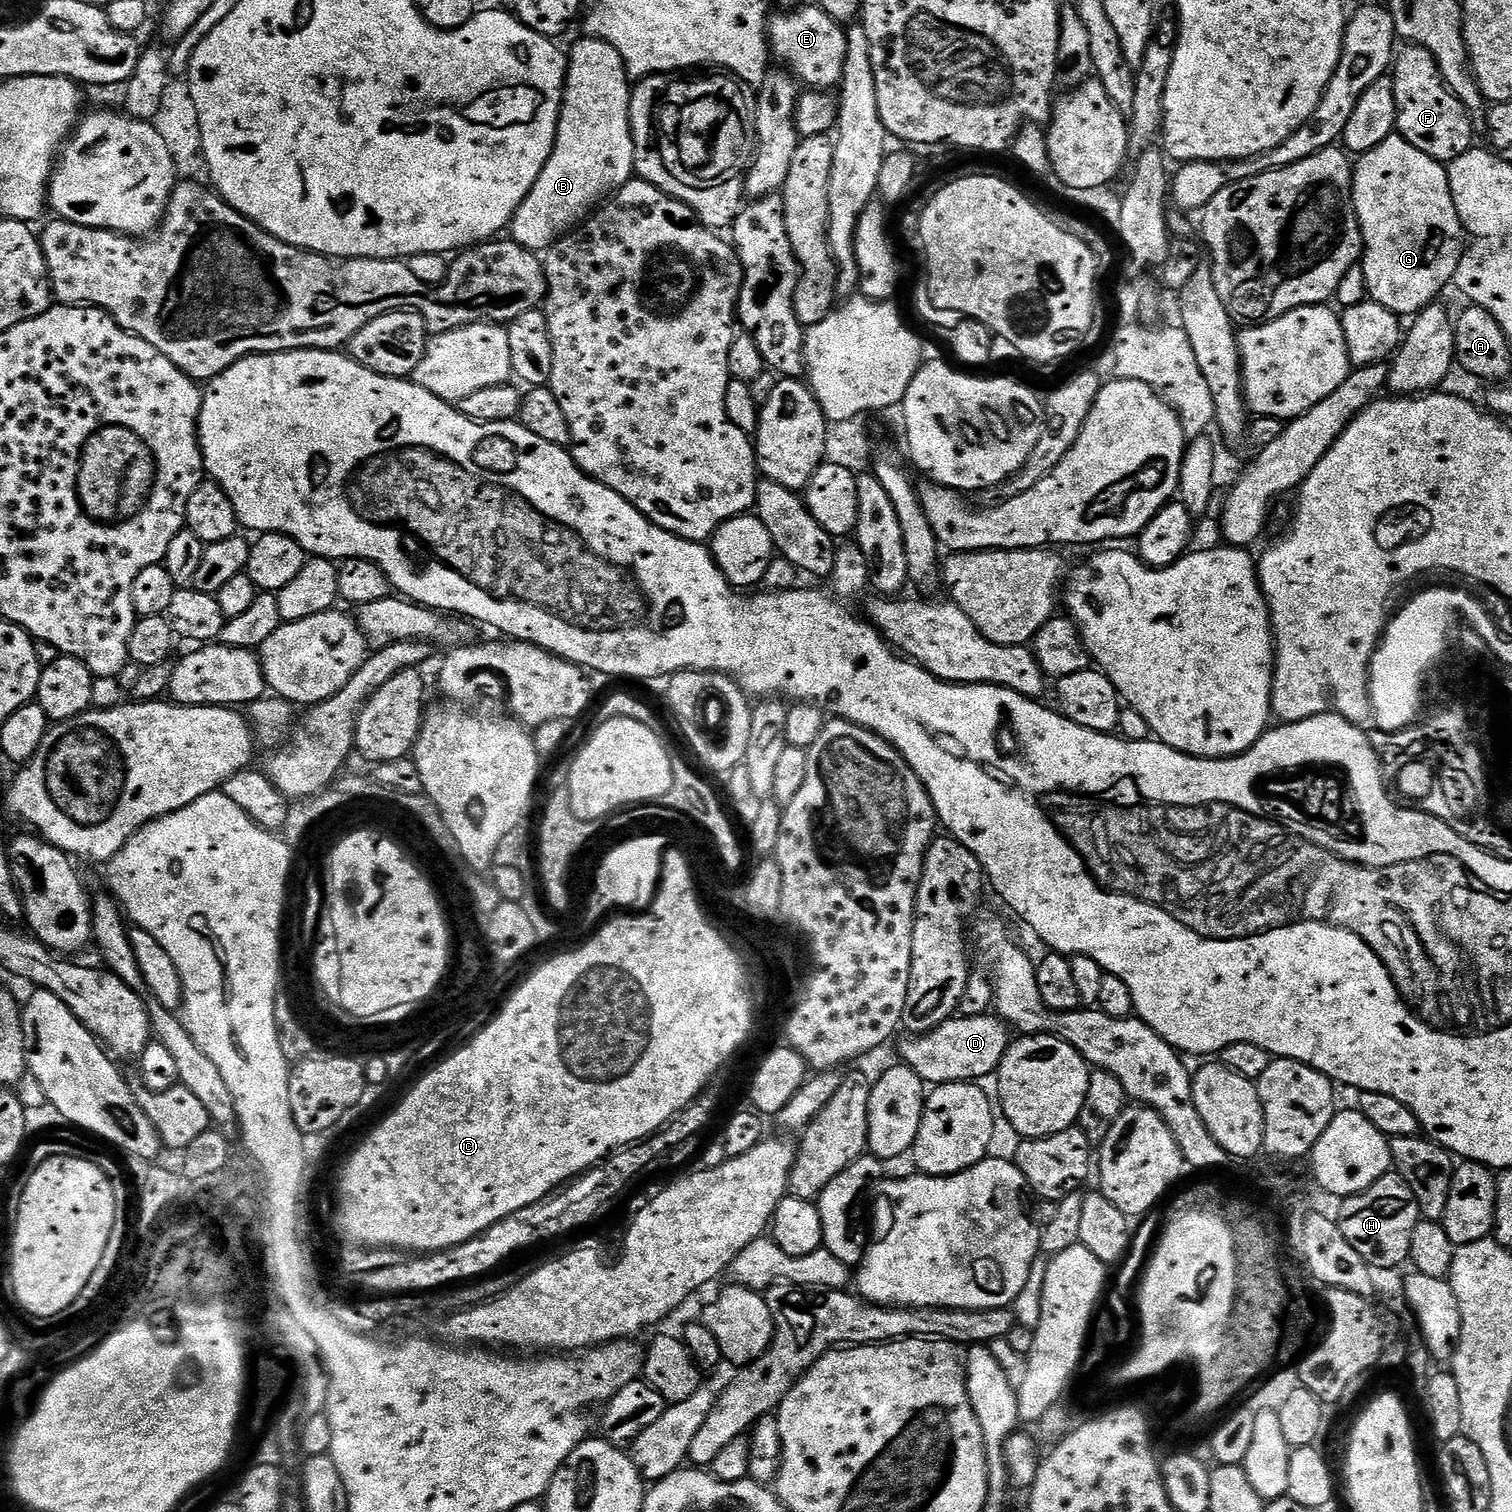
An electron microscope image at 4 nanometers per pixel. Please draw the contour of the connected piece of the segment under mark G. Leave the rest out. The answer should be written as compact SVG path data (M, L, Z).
M1399 134L1388 136L1380 145L1376 145L1368 152L1363 153L1363 155L1355 161L1352 169L1352 206L1356 209L1356 217L1360 223L1360 233L1364 235L1362 267L1364 269L1364 277L1366 278L1366 286L1368 287L1368 296L1376 304L1386 306L1386 310L1390 310L1398 317L1412 318L1416 316L1417 313L1423 311L1429 304L1433 303L1433 301L1439 297L1436 295L1438 295L1447 284L1449 287L1449 285L1455 281L1458 262L1464 257L1466 233L1464 231L1464 223L1458 218L1458 210L1454 206L1454 198L1450 194L1447 167L1445 167L1441 161L1422 154L1422 150L1418 150L1413 144L1406 142L1403 136Z

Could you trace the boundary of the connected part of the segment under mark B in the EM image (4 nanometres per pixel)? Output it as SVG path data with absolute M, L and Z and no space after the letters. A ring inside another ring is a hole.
M583 38L567 53L568 76L564 79L564 101L560 107L560 121L556 144L550 158L538 174L538 182L518 206L510 225L511 239L531 252L543 253L551 244L567 236L573 228L588 219L623 184L633 179L635 166L634 138L631 136L630 104L632 88L622 54L605 40Z

